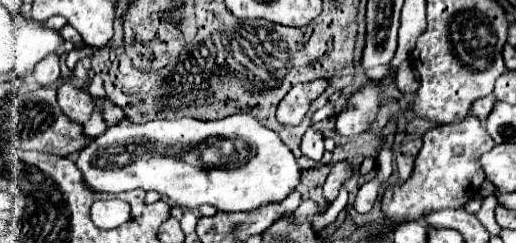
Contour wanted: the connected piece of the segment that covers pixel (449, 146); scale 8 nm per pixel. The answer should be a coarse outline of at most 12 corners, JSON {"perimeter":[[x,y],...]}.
{"perimeter":[[482,121],[424,134],[412,178],[386,188],[384,214],[418,220],[464,208],[480,156]]}

